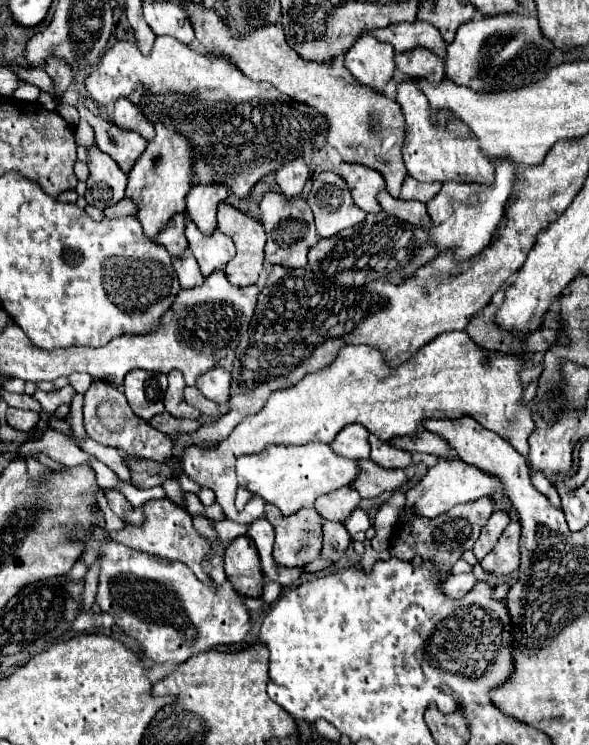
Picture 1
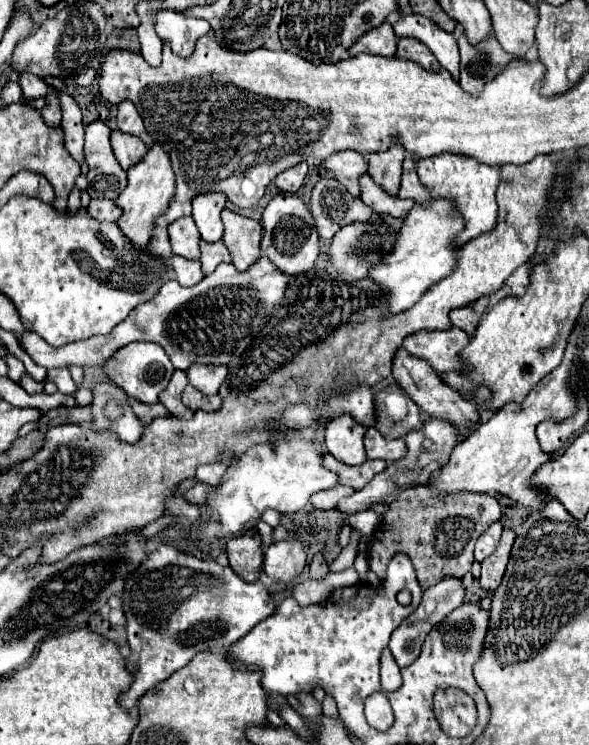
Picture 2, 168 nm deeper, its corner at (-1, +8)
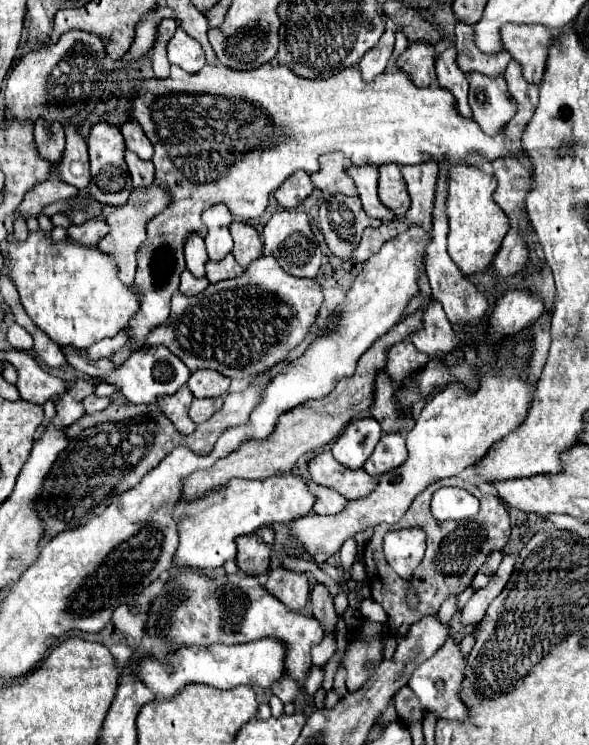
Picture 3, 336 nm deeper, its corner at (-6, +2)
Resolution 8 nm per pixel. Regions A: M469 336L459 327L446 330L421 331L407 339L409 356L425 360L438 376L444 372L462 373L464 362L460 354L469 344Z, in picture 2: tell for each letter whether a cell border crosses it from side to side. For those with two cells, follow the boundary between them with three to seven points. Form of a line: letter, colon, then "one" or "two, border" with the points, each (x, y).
A: one

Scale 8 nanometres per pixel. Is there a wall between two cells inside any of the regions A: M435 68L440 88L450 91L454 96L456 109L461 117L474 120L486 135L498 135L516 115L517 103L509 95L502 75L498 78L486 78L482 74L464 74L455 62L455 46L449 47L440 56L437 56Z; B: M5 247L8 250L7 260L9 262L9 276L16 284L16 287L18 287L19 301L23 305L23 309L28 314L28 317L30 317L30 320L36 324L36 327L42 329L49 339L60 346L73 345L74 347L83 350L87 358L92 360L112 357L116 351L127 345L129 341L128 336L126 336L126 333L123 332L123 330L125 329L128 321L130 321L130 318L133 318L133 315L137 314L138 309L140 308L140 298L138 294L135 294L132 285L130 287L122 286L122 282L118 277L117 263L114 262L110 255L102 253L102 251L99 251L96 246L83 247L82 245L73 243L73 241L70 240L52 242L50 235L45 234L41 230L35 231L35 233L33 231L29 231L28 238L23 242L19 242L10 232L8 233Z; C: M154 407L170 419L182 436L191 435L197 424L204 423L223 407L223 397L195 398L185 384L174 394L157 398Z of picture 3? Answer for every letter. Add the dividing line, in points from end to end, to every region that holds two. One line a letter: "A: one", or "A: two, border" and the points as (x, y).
A: two, border (467, 74), (468, 104), (473, 119)
B: two, border (122, 332), (120, 331), (113, 336), (102, 338), (83, 350)
C: two, border (194, 397), (189, 406), (188, 415), (196, 424)

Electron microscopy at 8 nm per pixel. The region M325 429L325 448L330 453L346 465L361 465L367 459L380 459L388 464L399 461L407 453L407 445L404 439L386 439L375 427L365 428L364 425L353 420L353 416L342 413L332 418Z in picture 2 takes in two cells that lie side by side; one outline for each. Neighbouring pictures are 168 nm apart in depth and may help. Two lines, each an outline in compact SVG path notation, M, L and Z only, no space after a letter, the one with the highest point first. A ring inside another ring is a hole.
M342 413L332 418L325 429L325 448L346 465L361 465L367 461L367 453L364 444L364 435L367 428L357 421L353 416Z
M368 427L364 435L368 459L380 459L388 464L399 461L407 453L404 439L386 439L375 427Z

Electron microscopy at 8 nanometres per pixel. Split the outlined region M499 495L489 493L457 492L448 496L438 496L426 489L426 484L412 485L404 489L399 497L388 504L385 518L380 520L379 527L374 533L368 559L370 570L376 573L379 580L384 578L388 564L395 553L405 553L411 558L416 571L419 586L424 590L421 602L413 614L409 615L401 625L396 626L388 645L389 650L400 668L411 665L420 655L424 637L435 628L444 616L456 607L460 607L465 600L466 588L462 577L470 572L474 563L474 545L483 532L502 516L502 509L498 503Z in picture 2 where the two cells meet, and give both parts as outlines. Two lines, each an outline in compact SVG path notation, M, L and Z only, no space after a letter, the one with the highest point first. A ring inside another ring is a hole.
M426 484L412 485L404 489L399 497L388 504L385 518L380 520L374 533L368 559L370 570L376 573L379 580L384 578L388 564L395 553L405 553L411 558L421 589L427 590L447 576L464 577L470 572L474 563L474 545L483 532L502 516L498 503L499 495L489 493L457 492L448 496L438 496L426 489Z
M447 576L447 578L441 579L439 583L424 590L421 602L417 609L415 609L413 614L409 615L401 625L396 626L396 629L393 631L390 638L388 648L400 668L411 665L411 663L419 657L424 637L429 634L429 631L435 628L437 623L440 623L440 621L443 620L444 616L448 615L450 611L454 611L456 607L460 607L464 603L465 589L462 578Z

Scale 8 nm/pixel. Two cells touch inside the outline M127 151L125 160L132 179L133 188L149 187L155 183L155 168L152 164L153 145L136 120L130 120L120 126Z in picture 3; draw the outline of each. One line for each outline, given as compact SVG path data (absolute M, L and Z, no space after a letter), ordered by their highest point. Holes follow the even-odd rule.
M130 120L120 126L124 136L127 150L133 151L143 161L151 160L153 157L153 145L147 139L147 135L136 120Z
M133 151L125 152L125 160L132 179L133 188L149 187L155 183L155 168L151 160L143 161Z

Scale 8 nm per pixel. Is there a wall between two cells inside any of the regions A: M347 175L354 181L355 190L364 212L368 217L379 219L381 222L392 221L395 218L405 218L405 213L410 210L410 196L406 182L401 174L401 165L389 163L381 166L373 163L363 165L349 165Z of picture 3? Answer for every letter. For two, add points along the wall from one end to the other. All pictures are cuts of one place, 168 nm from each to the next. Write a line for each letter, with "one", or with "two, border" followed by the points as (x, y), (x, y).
A: two, border (379, 166), (376, 181), (377, 196), (395, 217)

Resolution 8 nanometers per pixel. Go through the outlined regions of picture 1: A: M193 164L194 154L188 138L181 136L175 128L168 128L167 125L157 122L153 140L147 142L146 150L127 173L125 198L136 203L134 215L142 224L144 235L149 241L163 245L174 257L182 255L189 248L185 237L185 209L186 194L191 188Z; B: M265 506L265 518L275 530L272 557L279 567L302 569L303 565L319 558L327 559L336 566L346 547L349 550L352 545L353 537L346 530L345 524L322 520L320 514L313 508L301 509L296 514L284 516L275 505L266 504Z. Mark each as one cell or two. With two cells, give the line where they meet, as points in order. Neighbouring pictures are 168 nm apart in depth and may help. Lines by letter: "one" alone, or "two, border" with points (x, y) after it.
A: two, border (184, 214), (177, 213), (155, 236), (155, 240)
B: two, border (323, 520), (321, 524), (322, 540), (319, 557)

